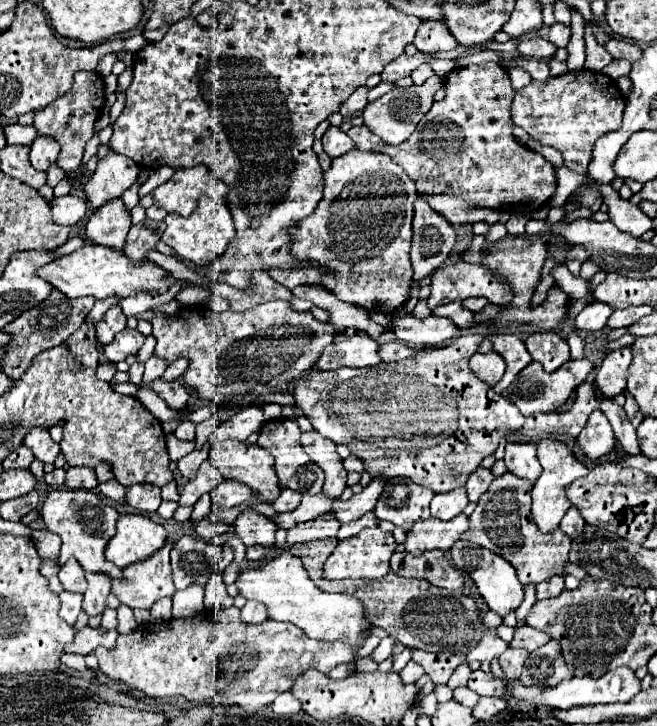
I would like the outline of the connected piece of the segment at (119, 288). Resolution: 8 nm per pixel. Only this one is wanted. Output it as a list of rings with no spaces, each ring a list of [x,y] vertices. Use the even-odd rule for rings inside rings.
[[[84,244],[72,254],[40,266],[36,270],[36,276],[52,284],[56,290],[60,290],[68,298],[82,298],[82,296],[106,298],[112,294],[134,296],[138,292],[166,292],[174,282],[180,282],[172,274],[156,266],[154,262],[144,262],[140,266],[134,266],[124,256],[124,252],[116,252],[98,244]]]

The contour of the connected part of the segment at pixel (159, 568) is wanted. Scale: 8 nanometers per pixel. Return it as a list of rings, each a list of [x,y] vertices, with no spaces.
[[[168,542],[168,548],[156,552],[152,560],[144,560],[132,568],[126,568],[126,580],[112,580],[112,592],[122,604],[150,610],[156,600],[164,596],[172,598],[176,594],[170,568],[170,550],[172,544]]]

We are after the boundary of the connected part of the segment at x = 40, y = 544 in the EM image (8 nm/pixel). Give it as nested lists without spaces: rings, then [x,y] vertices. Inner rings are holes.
[[[32,532],[32,540],[38,548],[38,554],[44,560],[58,560],[58,550],[60,550],[60,538],[52,532]]]

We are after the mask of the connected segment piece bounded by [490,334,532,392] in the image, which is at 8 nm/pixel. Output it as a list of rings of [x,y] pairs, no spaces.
[[[496,334],[496,336],[490,336],[490,340],[494,342],[494,350],[506,362],[506,372],[502,380],[494,386],[496,392],[504,392],[510,386],[510,382],[518,376],[518,372],[522,372],[532,362],[532,356],[528,354],[524,342],[514,334]]]

